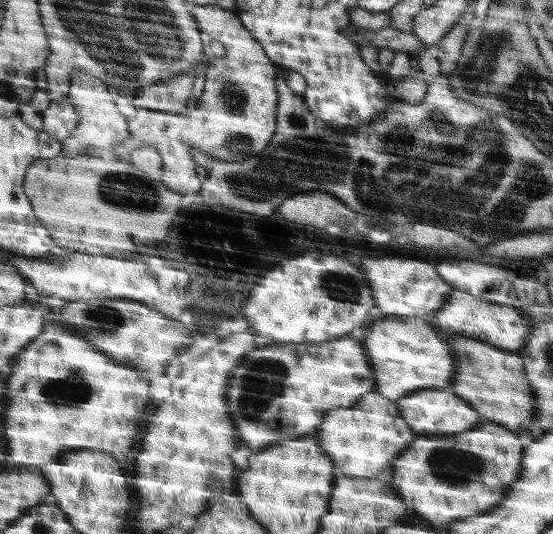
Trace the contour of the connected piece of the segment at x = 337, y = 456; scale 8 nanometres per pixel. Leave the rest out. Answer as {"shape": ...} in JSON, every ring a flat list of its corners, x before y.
{"shape":[[376,391,361,396,352,407,334,408,327,411,323,423,317,426,312,437,320,445,320,448,332,456,332,463,336,472,341,472,347,477,374,478,387,468,391,463,412,443,417,434,412,431,407,421,404,420,403,413,397,408,395,401,388,397,381,396]]}

